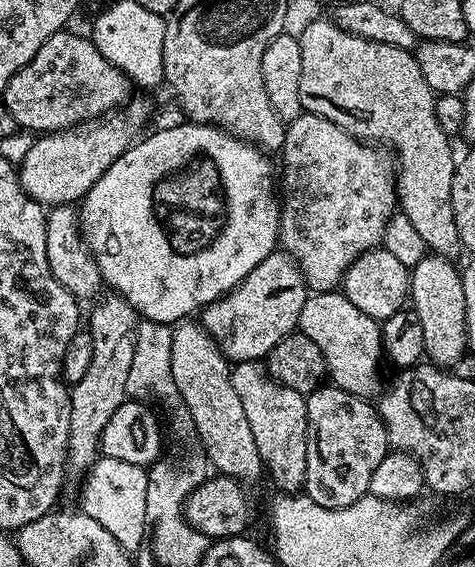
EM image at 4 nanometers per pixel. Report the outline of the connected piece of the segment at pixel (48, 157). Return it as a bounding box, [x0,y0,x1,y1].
[16,97,149,209]

